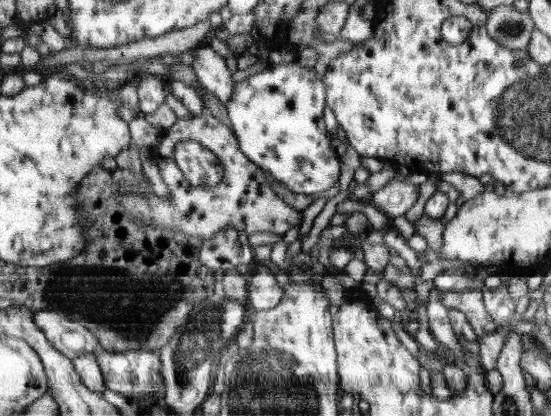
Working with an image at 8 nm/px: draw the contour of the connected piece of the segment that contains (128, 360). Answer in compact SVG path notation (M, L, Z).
M97 351L97 363L105 375L105 384L109 390L124 395L128 399L151 398L166 386L162 373L162 361L158 351L125 351L121 353Z

